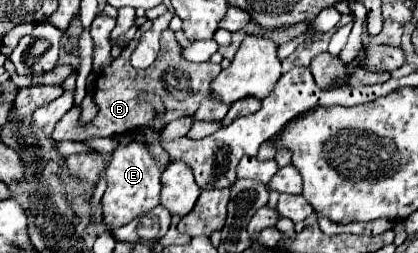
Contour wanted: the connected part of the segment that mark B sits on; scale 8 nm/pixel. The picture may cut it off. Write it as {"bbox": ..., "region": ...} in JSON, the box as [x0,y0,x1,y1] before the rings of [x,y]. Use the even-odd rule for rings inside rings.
{"bbox":[51,30,221,142],"region":[[[165,30],[161,34],[161,50],[157,60],[147,68],[147,70],[135,70],[129,64],[129,56],[137,46],[137,38],[135,36],[121,52],[121,56],[117,60],[113,60],[99,76],[97,84],[95,84],[95,92],[93,92],[93,102],[99,108],[97,116],[83,124],[81,122],[81,108],[73,106],[65,118],[55,126],[51,138],[55,142],[85,142],[91,138],[105,138],[105,136],[113,136],[113,134],[125,134],[133,130],[151,127],[156,131],[161,131],[171,120],[177,120],[181,116],[191,116],[195,114],[195,110],[199,108],[199,102],[203,98],[207,98],[209,94],[209,84],[211,80],[221,72],[219,64],[213,62],[201,62],[201,64],[193,64],[183,60],[181,56],[181,46],[177,44],[175,36],[171,30]],[[141,92],[152,92],[157,94],[165,106],[165,115],[163,118],[157,117],[153,106],[146,100],[139,98]]]}

